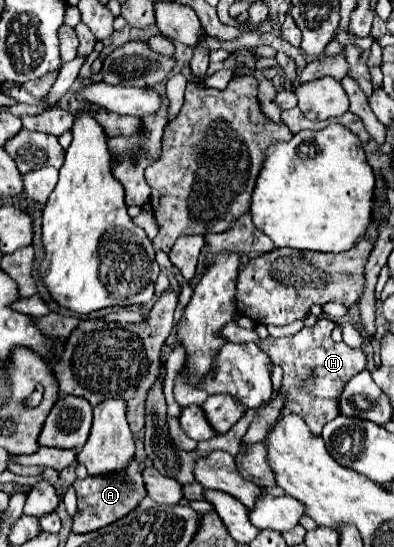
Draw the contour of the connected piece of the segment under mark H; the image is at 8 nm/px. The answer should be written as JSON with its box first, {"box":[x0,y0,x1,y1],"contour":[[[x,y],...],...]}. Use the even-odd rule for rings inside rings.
{"box":[246,318,368,436],"contour":[[[320,318],[312,328],[304,326],[298,334],[284,338],[284,340],[288,340],[284,344],[274,338],[260,340],[254,330],[248,330],[248,336],[246,336],[246,342],[256,342],[262,350],[266,350],[270,360],[284,370],[282,386],[278,388],[278,396],[284,398],[286,404],[284,404],[278,420],[288,414],[298,414],[308,424],[308,428],[314,436],[320,436],[322,428],[330,420],[340,416],[338,398],[340,398],[346,382],[352,376],[356,376],[360,370],[364,370],[368,364],[366,354],[362,350],[350,348],[344,342],[332,340],[330,334],[332,334],[334,326],[336,326],[336,322],[332,322],[330,318]]]}

